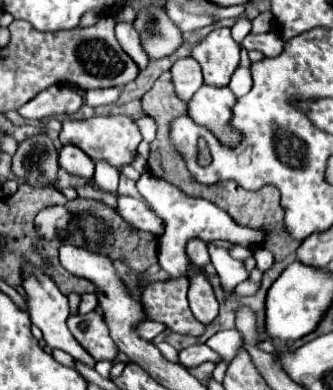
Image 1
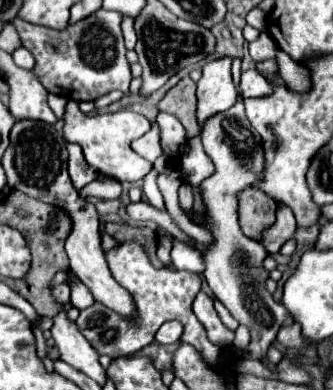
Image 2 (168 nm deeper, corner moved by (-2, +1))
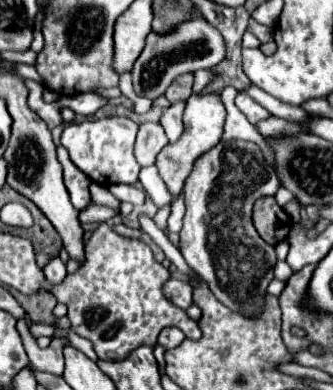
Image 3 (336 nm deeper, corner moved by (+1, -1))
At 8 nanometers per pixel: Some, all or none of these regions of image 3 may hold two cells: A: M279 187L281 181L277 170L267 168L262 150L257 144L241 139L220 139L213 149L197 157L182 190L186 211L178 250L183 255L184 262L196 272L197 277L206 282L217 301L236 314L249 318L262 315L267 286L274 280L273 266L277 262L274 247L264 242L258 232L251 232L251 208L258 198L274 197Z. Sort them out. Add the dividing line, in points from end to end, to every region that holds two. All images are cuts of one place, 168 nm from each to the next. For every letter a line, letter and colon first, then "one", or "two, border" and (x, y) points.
A: one

